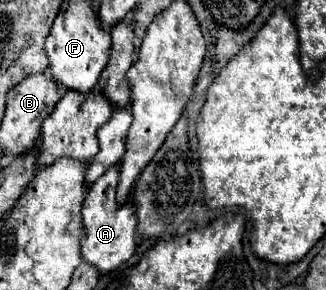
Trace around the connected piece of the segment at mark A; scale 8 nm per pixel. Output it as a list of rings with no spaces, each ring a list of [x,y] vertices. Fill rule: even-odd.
[[[119,166],[109,168],[87,192],[83,202],[83,240],[81,240],[81,256],[87,264],[95,266],[99,274],[109,274],[123,266],[135,254],[135,212],[131,212],[131,198],[127,204],[117,206],[115,202],[115,184],[119,178]]]

